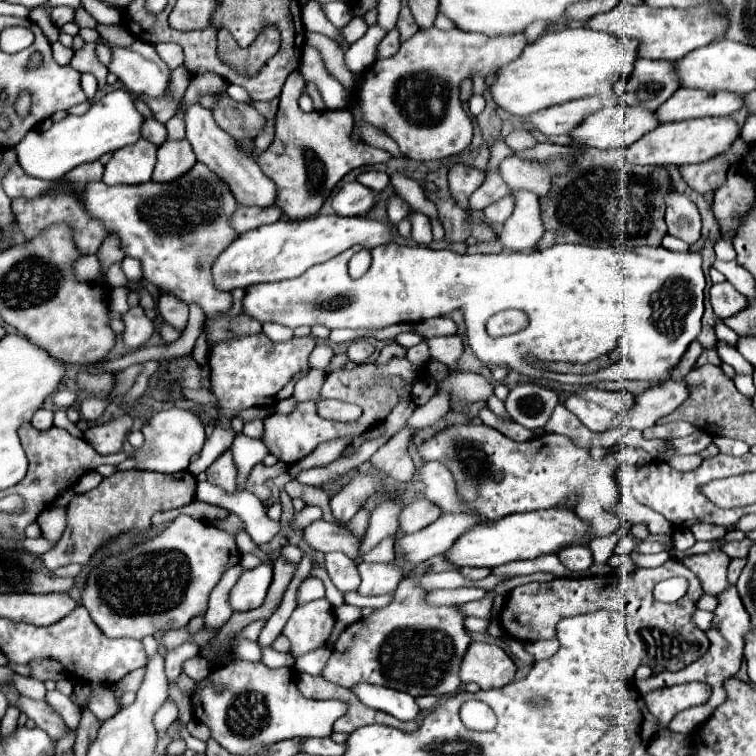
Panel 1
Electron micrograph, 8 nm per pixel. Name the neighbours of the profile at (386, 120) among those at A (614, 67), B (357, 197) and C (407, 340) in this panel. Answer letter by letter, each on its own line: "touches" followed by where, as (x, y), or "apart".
A: touches (507, 62)
B: apart
C: apart

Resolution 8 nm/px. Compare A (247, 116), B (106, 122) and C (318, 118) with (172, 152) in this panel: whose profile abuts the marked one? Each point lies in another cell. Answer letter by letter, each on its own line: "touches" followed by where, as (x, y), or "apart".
A: apart
B: apart
C: apart

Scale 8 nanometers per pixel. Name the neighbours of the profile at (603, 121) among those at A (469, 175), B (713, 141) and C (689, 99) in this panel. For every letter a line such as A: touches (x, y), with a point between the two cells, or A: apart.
A: apart
B: touches (641, 136)
C: touches (656, 117)

